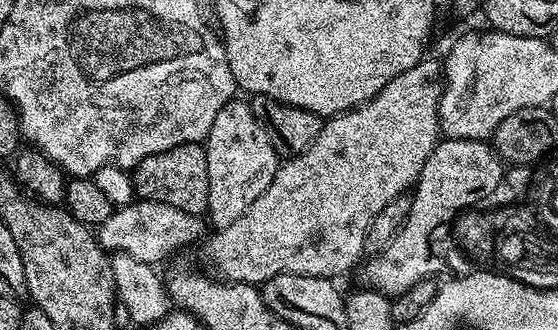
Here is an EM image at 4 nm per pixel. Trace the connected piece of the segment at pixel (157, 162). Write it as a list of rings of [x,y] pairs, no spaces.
[[[201,143],[172,146],[172,150],[152,154],[134,167],[132,177],[137,199],[164,202],[168,206],[195,214],[205,213],[208,209],[208,158]]]

